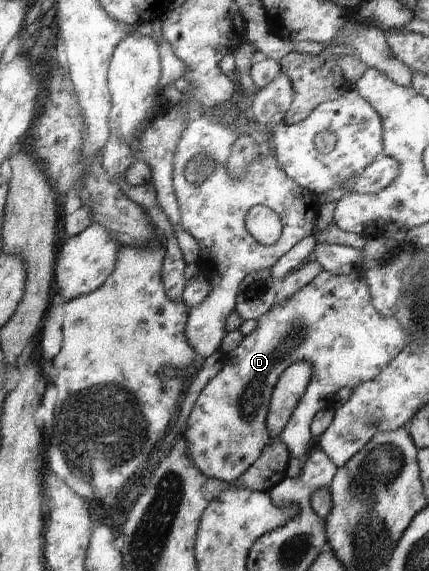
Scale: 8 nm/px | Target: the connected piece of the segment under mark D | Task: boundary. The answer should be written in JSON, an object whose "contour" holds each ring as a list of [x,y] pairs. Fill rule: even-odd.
{"contour":[[[357,269],[357,270],[356,270],[356,271],[354,271],[354,272],[352,272],[352,274],[348,274],[348,276],[344,276],[344,275],[334,275],[334,274],[330,274],[330,272],[328,272],[328,271],[324,271],[324,270],[323,270],[323,271],[322,271],[322,272],[320,272],[320,274],[318,274],[318,276],[316,276],[316,278],[314,278],[314,280],[311,280],[311,281],[310,281],[310,282],[309,282],[309,283],[308,283],[308,284],[306,284],[306,286],[304,286],[304,288],[300,288],[300,290],[298,290],[298,292],[296,292],[296,294],[294,294],[294,296],[292,296],[292,298],[288,298],[288,300],[284,300],[284,302],[280,302],[280,304],[274,304],[274,305],[273,305],[273,306],[272,306],[272,308],[270,308],[270,310],[269,310],[269,311],[268,311],[268,312],[266,312],[266,314],[263,314],[263,315],[262,315],[262,316],[260,316],[260,318],[258,318],[258,320],[257,320],[257,322],[256,322],[256,324],[257,324],[257,325],[256,325],[256,328],[255,328],[255,329],[254,329],[254,330],[253,330],[253,331],[252,331],[252,332],[250,332],[250,334],[247,334],[247,335],[246,335],[246,336],[245,336],[245,337],[244,337],[244,338],[243,338],[243,339],[242,339],[242,341],[241,341],[241,344],[240,344],[240,345],[238,345],[238,346],[237,346],[237,347],[236,347],[236,348],[235,348],[235,349],[234,349],[234,350],[233,350],[233,351],[232,351],[232,352],[230,352],[230,353],[229,353],[229,354],[227,354],[227,355],[223,355],[223,356],[222,356],[222,358],[221,358],[221,364],[222,364],[222,368],[221,368],[221,369],[220,369],[220,370],[219,370],[219,371],[218,371],[218,373],[217,373],[217,374],[216,374],[216,375],[215,375],[215,376],[214,376],[214,377],[213,377],[213,378],[211,378],[211,379],[210,379],[210,380],[209,380],[209,381],[208,381],[208,382],[207,382],[207,383],[206,383],[206,385],[205,385],[205,386],[204,386],[204,388],[203,388],[203,389],[202,389],[202,391],[201,391],[201,392],[200,392],[200,394],[199,394],[199,396],[198,396],[198,399],[197,399],[197,400],[196,400],[196,402],[195,402],[195,404],[194,404],[194,406],[193,406],[193,408],[192,408],[192,410],[191,410],[191,412],[190,412],[190,415],[189,415],[189,418],[188,418],[188,420],[187,420],[187,422],[186,422],[186,424],[187,424],[187,426],[186,426],[186,431],[185,431],[185,433],[184,433],[184,435],[183,435],[183,437],[184,437],[184,440],[186,440],[186,448],[188,448],[188,456],[189,456],[189,457],[190,457],[190,460],[192,460],[192,462],[193,462],[193,463],[194,463],[194,466],[196,466],[196,468],[199,468],[199,469],[200,469],[200,472],[202,472],[202,474],[205,474],[205,475],[206,475],[206,476],[208,476],[208,478],[216,478],[216,479],[217,479],[217,480],[220,480],[220,481],[222,481],[222,482],[226,482],[226,484],[232,484],[232,482],[234,482],[234,480],[238,480],[238,478],[240,478],[240,476],[242,476],[242,474],[244,474],[244,472],[246,472],[246,470],[248,470],[248,468],[250,468],[250,466],[252,466],[252,464],[254,464],[254,462],[256,462],[256,460],[258,460],[258,458],[260,458],[260,456],[261,456],[261,454],[262,454],[262,452],[263,452],[263,451],[264,451],[264,450],[265,450],[265,449],[266,449],[266,448],[267,448],[267,447],[268,447],[268,444],[272,444],[272,442],[274,442],[274,440],[276,440],[276,442],[284,442],[284,444],[286,444],[286,446],[287,446],[287,448],[288,448],[288,452],[289,452],[289,453],[290,453],[290,456],[291,456],[291,458],[302,458],[302,456],[304,456],[304,454],[306,454],[306,452],[307,452],[307,451],[308,451],[308,449],[309,449],[309,448],[310,448],[310,442],[312,442],[312,434],[310,434],[310,424],[312,424],[312,420],[314,420],[314,416],[316,416],[316,414],[318,414],[318,412],[320,412],[320,411],[321,411],[321,410],[329,410],[329,409],[330,409],[330,408],[335,408],[335,406],[334,406],[334,405],[335,405],[335,404],[334,404],[334,398],[335,398],[335,397],[336,397],[336,394],[337,394],[337,393],[338,393],[338,392],[339,392],[339,390],[340,390],[340,389],[341,389],[341,388],[344,388],[344,387],[346,387],[346,388],[350,388],[350,390],[352,390],[352,391],[353,391],[353,390],[354,390],[354,389],[355,389],[355,388],[358,388],[358,386],[360,386],[360,384],[364,384],[364,383],[365,383],[365,382],[370,382],[370,381],[371,381],[371,380],[374,380],[374,378],[376,378],[376,376],[380,376],[380,372],[382,372],[382,370],[384,370],[384,368],[386,368],[386,366],[388,366],[388,364],[390,364],[390,363],[391,363],[391,362],[392,362],[392,361],[393,361],[393,360],[394,360],[394,359],[395,359],[395,358],[396,358],[396,357],[397,357],[397,356],[398,356],[398,355],[399,355],[399,354],[400,354],[400,353],[401,353],[401,352],[402,352],[402,351],[403,351],[403,349],[404,349],[404,348],[405,348],[405,347],[406,347],[406,346],[407,346],[407,345],[408,345],[408,340],[410,340],[410,336],[408,336],[408,334],[406,334],[406,332],[404,332],[404,328],[402,328],[402,326],[400,326],[400,322],[398,322],[398,319],[397,319],[397,318],[396,318],[396,317],[395,317],[395,316],[390,316],[390,317],[388,317],[388,318],[386,318],[386,316],[382,316],[382,314],[380,314],[380,312],[378,312],[378,310],[376,310],[376,308],[374,308],[374,306],[372,306],[372,298],[371,298],[371,296],[370,296],[370,291],[369,291],[369,286],[368,286],[368,284],[367,284],[367,282],[366,282],[366,279],[365,279],[365,277],[364,277],[364,273],[363,273],[363,272],[362,272],[362,270],[360,270],[360,269]],[[297,362],[308,362],[308,364],[310,364],[310,366],[312,366],[312,376],[310,376],[310,382],[308,382],[308,386],[306,386],[306,390],[304,390],[304,394],[302,394],[302,398],[300,398],[300,400],[298,400],[298,404],[296,404],[296,408],[294,408],[294,410],[293,410],[293,413],[292,413],[292,416],[291,416],[291,417],[290,417],[290,420],[289,420],[289,421],[288,421],[288,422],[287,422],[287,423],[286,423],[286,426],[285,426],[285,427],[284,427],[284,430],[282,430],[282,434],[278,434],[278,436],[276,436],[276,438],[274,438],[274,440],[272,440],[272,438],[270,438],[270,432],[268,432],[268,427],[267,427],[267,414],[268,414],[268,411],[269,411],[269,406],[270,406],[270,401],[271,401],[271,396],[272,396],[272,393],[273,393],[273,390],[274,390],[274,387],[275,387],[275,386],[276,386],[276,384],[278,384],[278,379],[279,379],[279,378],[280,378],[280,376],[282,376],[282,373],[283,373],[283,372],[284,372],[284,371],[285,371],[285,370],[286,370],[286,368],[288,368],[288,367],[289,367],[289,366],[292,366],[292,364],[296,364],[296,363],[297,363]]]}

